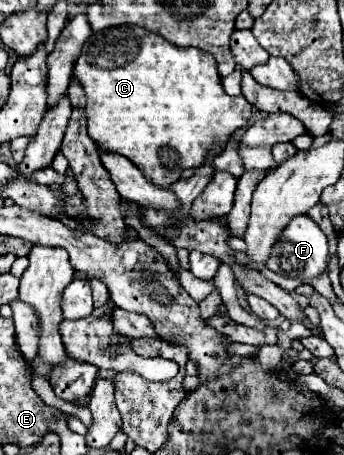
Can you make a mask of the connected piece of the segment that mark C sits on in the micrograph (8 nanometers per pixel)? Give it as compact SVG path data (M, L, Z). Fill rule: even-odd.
M122 24L122 26L116 26L116 28L108 28L108 46L104 46L104 42L98 38L98 36L90 36L82 48L82 54L74 66L74 74L80 76L80 82L86 90L86 98L88 98L88 106L86 106L86 118L88 118L88 134L94 142L98 142L98 146L102 150L108 150L108 152L116 152L116 154L122 154L126 156L140 172L144 172L146 178L150 178L150 182L154 182L156 186L170 186L172 182L176 182L180 178L180 174L186 170L186 168L198 168L198 166L204 166L206 164L206 158L210 154L220 154L224 148L226 148L226 142L230 138L230 134L238 128L244 128L246 122L252 118L252 104L246 100L244 102L244 96L228 96L222 88L222 80L218 76L218 70L216 70L216 60L212 58L212 54L204 54L204 50L196 50L196 48L178 48L174 44L170 44L166 38L162 38L160 34L154 34L154 32L148 32L144 28L140 28L138 24Z

